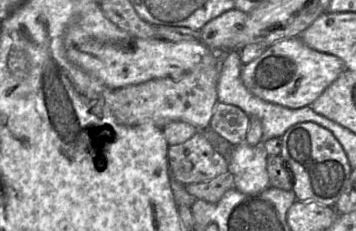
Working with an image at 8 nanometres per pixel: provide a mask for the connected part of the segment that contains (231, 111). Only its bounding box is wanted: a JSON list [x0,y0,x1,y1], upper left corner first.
[209,102,249,146]

